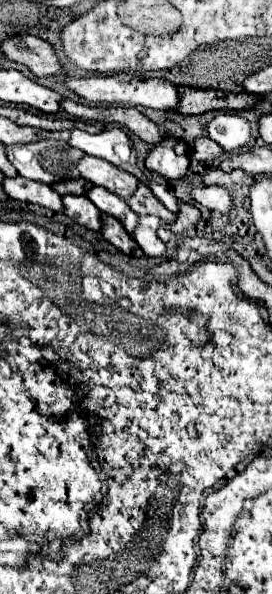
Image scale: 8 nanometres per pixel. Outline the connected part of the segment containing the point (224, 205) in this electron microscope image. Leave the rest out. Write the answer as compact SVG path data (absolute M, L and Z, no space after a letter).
M195 187L191 191L191 199L197 201L199 205L211 209L211 211L221 211L221 213L227 213L231 209L231 201L233 197L229 195L227 189L223 187Z

